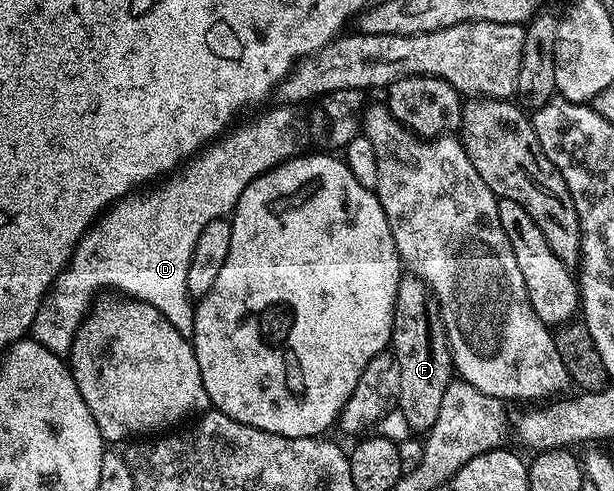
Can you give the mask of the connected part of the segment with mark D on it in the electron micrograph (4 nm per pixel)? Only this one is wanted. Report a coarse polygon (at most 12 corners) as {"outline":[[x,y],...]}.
{"outline":[[270,109],[105,210],[30,328],[69,354],[108,285],[193,338],[188,263],[295,156]]}

